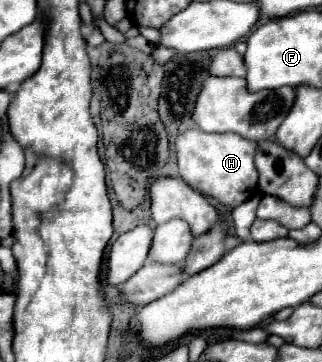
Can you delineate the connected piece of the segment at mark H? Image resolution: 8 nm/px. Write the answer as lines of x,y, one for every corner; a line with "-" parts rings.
192,128
188,132
180,132
180,136
176,138
176,158
180,176
184,176
184,180
188,180
188,184
198,192
208,194
230,208
240,206
256,194
258,172
254,166
254,154
256,142
230,132
208,134
200,128

